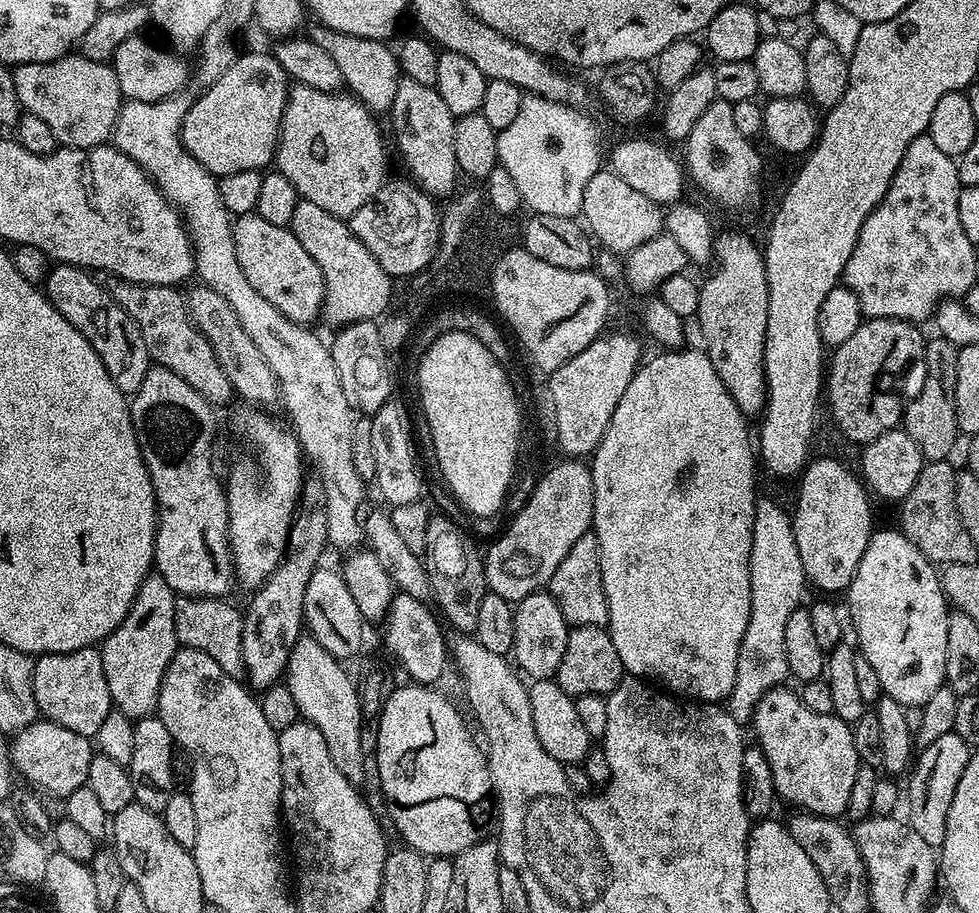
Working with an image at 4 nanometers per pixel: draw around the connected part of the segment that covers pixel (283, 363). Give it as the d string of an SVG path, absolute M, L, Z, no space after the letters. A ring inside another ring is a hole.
M177 94L174 96L167 96L165 100L158 102L138 102L137 100L130 100L120 105L120 113L116 119L116 129L112 132L111 143L122 154L126 154L148 177L155 182L156 187L160 189L160 193L167 198L173 208L184 217L184 222L188 230L188 236L192 240L192 250L196 254L196 270L195 275L198 277L199 283L205 284L210 290L214 290L218 294L222 294L226 298L226 302L230 302L230 310L234 310L234 314L238 314L238 322L242 322L242 328L246 330L246 334L250 334L250 338L254 341L254 346L258 346L258 350L262 350L262 358L266 358L266 362L270 362L270 370L274 370L274 374L280 380L280 397L282 405L288 411L287 419L290 421L290 427L296 433L297 438L300 439L300 447L307 459L317 468L318 478L324 483L324 493L326 494L326 530L328 531L329 545L334 549L348 548L344 550L356 550L361 547L362 541L365 539L364 525L362 523L362 511L360 507L364 504L364 488L366 488L366 481L360 477L358 470L354 466L354 450L352 449L352 439L354 438L354 430L356 425L354 423L354 410L346 402L346 394L342 394L342 382L338 382L338 370L334 370L334 358L332 357L329 345L323 344L318 337L311 331L311 327L296 324L290 318L286 318L286 314L282 314L282 310L278 310L274 306L270 306L270 302L266 302L266 298L262 298L262 294L258 294L258 290L254 290L254 286L250 286L250 282L246 282L246 274L242 274L242 270L238 266L238 254L234 250L234 238L232 237L232 221L234 219L232 213L226 210L226 206L222 206L222 194L218 194L218 180L213 176L206 166L202 166L202 162L198 162L198 158L194 158L187 150L180 137L180 131L184 125L184 119L188 113L188 108L191 107L193 97L187 94Z

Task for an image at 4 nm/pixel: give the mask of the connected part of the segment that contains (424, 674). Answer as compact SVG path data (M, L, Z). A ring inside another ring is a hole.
M403 594L393 595L392 604L388 608L386 625L388 633L384 636L384 644L392 651L392 656L413 676L420 686L432 686L450 664L450 644L444 640L444 632L440 629L441 621L437 613L425 601Z

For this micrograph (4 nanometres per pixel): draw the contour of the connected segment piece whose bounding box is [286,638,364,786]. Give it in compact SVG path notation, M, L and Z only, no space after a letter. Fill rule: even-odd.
M311 638L297 640L288 653L286 683L294 702L298 704L301 717L313 724L326 738L326 750L334 758L334 766L351 784L360 786L364 780L364 740L360 737L360 694L357 681L348 677L343 663Z

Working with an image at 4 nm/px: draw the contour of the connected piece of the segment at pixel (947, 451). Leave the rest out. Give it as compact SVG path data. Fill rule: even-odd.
M929 339L924 346L924 381L920 384L920 393L902 408L902 428L917 443L925 461L949 459L956 448L956 436L961 435L954 406L954 385L958 383L958 348L946 339L935 339Z

